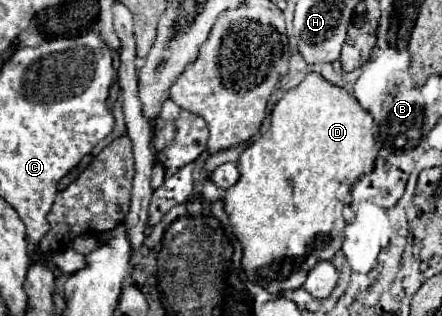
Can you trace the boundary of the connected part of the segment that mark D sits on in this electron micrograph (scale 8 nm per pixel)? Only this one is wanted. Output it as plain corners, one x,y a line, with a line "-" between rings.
309,74
297,88
291,88
283,94
283,98
275,104
275,108
271,110
271,126
269,130
259,138
259,142
247,146
237,162
237,170
239,170
239,180
237,184
233,184
227,192
225,192
225,200
223,200
223,208
229,216
229,226
233,228
235,238
239,240
239,244
243,246
243,258
241,258
241,266
247,274
247,278
251,282
257,282
261,288
265,288
271,294
279,294
283,290
295,290
299,288
309,270
321,262
321,260
331,260
335,256
335,252
341,248
341,240
343,240
343,228
345,228
345,218
341,214
343,206
349,202
349,194
351,194
351,186
355,184
355,180
359,180
359,176
367,174
373,170
375,166
375,158
377,158
377,146
375,146
375,136
373,136
373,118
367,110
363,110
359,106
359,102
345,92
339,86
329,84
325,78
321,78
319,74

